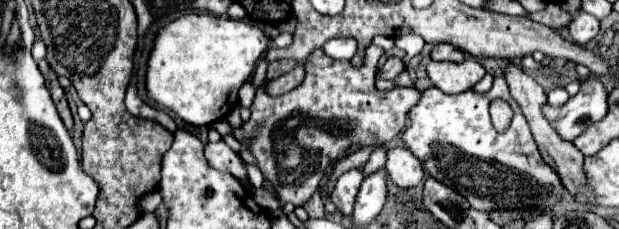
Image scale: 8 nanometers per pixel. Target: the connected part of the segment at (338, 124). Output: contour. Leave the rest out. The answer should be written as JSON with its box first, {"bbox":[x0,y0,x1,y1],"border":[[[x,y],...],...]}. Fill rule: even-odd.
{"bbox":[235,44,421,206],"border":[[[371,44],[365,50],[365,60],[361,66],[353,66],[349,60],[335,60],[329,58],[323,50],[315,50],[309,56],[307,68],[305,68],[305,80],[293,88],[291,92],[271,98],[271,100],[253,100],[251,106],[251,118],[247,122],[243,122],[243,126],[239,130],[235,130],[237,140],[245,140],[251,148],[251,152],[255,154],[261,172],[265,174],[265,178],[271,180],[273,188],[277,190],[281,202],[291,202],[295,206],[305,204],[311,194],[319,188],[319,180],[323,176],[323,172],[319,172],[337,156],[343,156],[345,150],[351,144],[361,144],[361,146],[369,146],[369,144],[385,144],[393,138],[397,138],[403,130],[405,130],[405,120],[407,120],[407,112],[413,108],[413,104],[417,104],[421,92],[413,86],[403,88],[397,86],[389,92],[381,92],[375,88],[375,75],[378,70],[378,62],[384,54],[384,50]]]}

